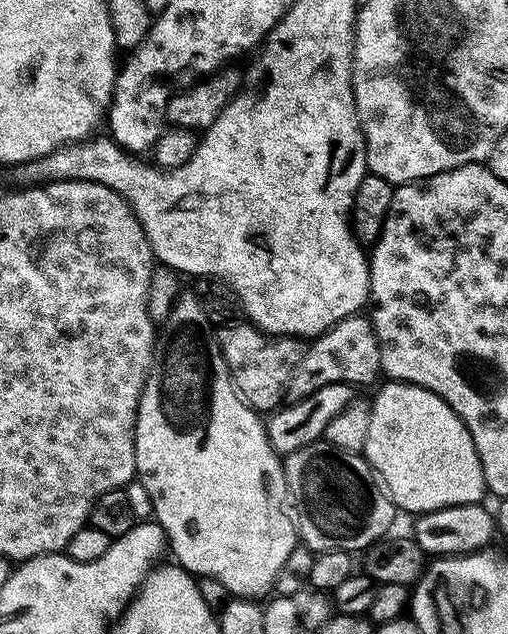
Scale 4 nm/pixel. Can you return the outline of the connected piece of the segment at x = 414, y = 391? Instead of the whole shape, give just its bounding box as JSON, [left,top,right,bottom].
[361,382,488,514]

